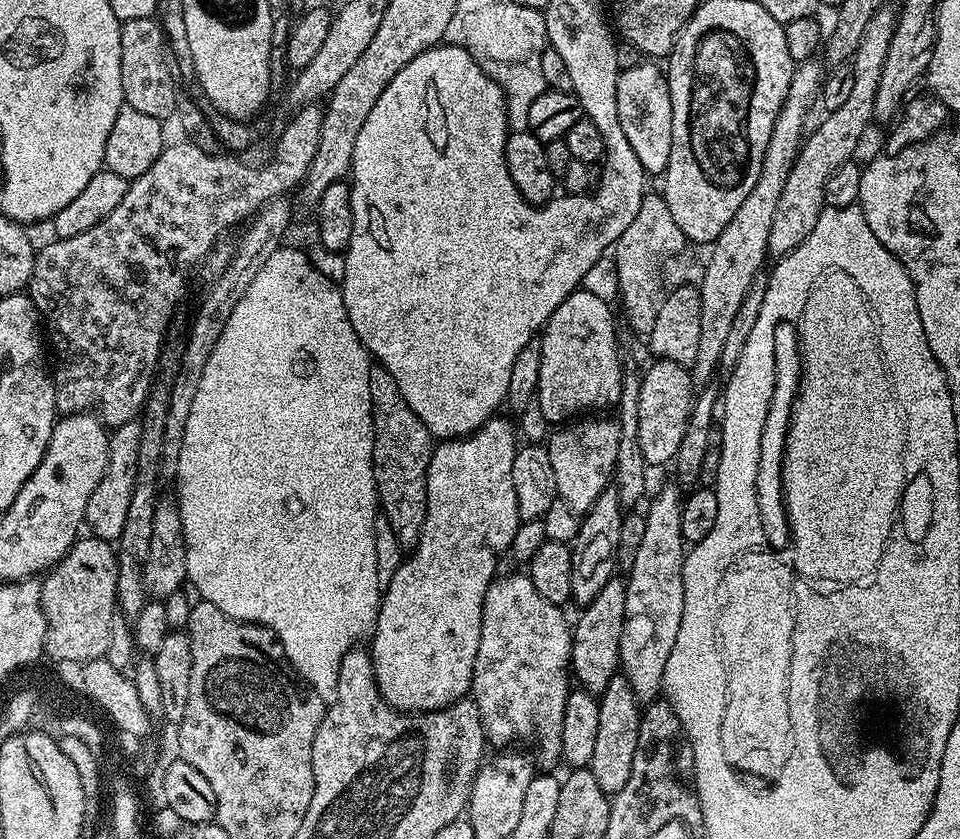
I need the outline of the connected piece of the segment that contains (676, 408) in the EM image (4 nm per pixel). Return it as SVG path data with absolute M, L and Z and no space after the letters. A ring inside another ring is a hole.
M656 360L642 372L641 394L638 395L638 444L641 446L642 457L648 466L654 464L671 465L678 454L678 446L682 446L682 434L686 434L688 419L692 413L694 385L692 373L678 362Z

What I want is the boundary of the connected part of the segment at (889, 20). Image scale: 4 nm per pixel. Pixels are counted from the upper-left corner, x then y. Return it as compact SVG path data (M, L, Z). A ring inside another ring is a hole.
M885 6L870 18L862 42L858 42L858 50L850 61L854 70L854 87L843 106L838 110L827 113L824 121L807 133L806 139L800 145L800 152L792 163L790 174L786 178L786 186L782 186L782 198L778 198L778 206L774 209L774 222L770 222L770 242L768 243L769 257L779 258L790 254L806 238L810 238L810 230L814 230L818 218L826 207L826 178L838 170L846 161L857 154L856 147L868 128L868 123L874 120L874 98L878 94L878 78L882 78L882 66L886 62L886 50L890 50L890 42L896 29L895 11Z

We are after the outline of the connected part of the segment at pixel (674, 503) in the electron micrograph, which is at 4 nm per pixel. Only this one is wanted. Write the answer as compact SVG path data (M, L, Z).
M675 483L672 484L666 485L653 498L652 505L646 508L646 534L642 534L642 543L638 545L638 554L634 554L634 562L627 573L624 586L626 614L622 622L620 672L628 679L630 690L634 690L636 699L641 702L651 702L661 695L664 686L662 674L666 670L670 650L674 650L674 642L678 642L678 626L682 626L682 602L686 599L684 591L686 545L682 538L682 510L680 509L682 492L679 492L681 489Z

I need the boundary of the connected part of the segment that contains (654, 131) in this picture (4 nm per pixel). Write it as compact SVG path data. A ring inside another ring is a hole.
M641 62L621 71L618 78L618 122L622 122L626 142L630 142L634 154L638 154L638 162L642 162L645 173L663 174L670 162L672 99L667 75L652 64L655 63Z

